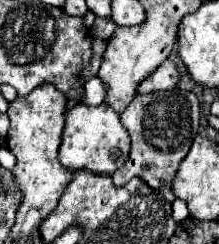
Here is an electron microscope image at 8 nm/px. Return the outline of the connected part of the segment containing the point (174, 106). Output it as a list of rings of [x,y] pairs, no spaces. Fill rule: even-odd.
[[[169,90],[169,92],[153,92],[153,94],[137,94],[129,108],[121,114],[121,124],[127,128],[131,136],[131,154],[127,162],[111,174],[113,184],[125,186],[131,178],[139,176],[153,190],[159,190],[169,202],[175,200],[171,190],[171,180],[187,156],[197,132],[199,132],[199,100],[189,90]]]

